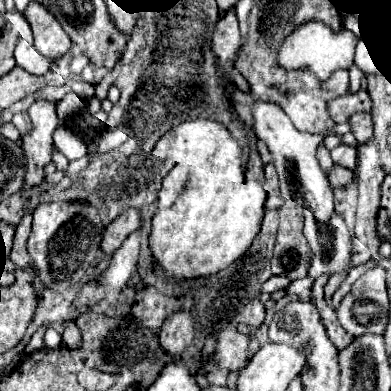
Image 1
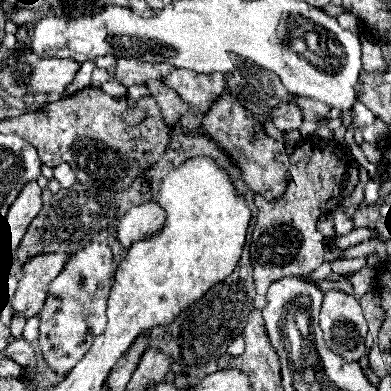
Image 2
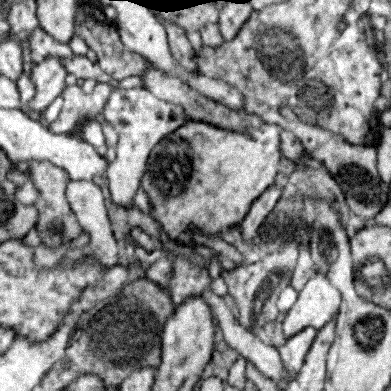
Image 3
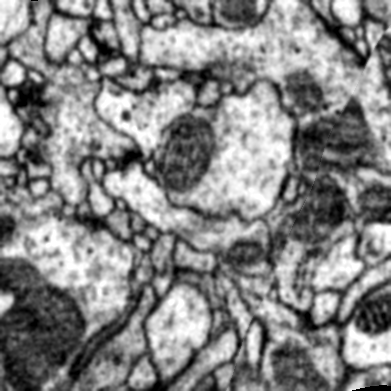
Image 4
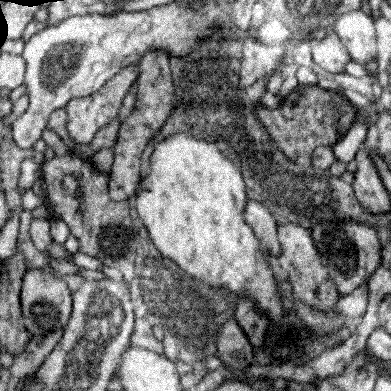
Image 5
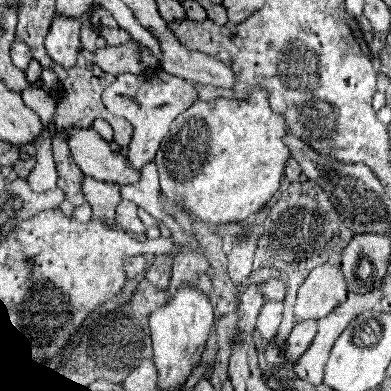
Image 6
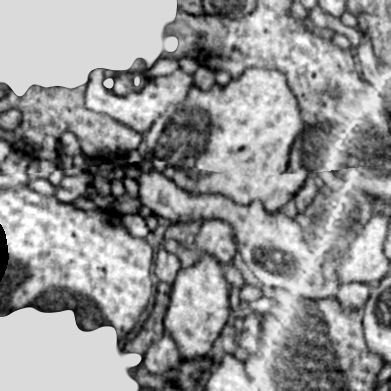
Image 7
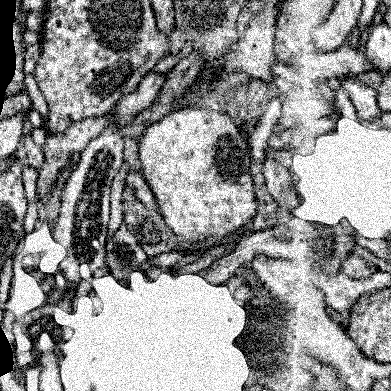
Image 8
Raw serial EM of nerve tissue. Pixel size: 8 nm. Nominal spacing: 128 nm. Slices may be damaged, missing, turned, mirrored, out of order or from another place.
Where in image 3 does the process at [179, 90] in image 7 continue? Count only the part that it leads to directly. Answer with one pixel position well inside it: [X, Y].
[142, 120]

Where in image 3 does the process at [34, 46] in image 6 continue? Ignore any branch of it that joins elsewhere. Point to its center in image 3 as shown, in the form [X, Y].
[22, 17]

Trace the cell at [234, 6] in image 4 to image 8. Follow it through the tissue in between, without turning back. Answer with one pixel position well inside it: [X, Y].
[161, 6]

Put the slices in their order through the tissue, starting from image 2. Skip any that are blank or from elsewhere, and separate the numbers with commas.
2, 5, 1, 8, 3, 6, 4, 7

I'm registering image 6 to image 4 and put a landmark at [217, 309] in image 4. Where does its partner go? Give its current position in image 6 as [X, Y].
[223, 297]

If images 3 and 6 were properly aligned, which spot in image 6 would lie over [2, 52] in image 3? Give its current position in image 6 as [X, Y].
[10, 43]

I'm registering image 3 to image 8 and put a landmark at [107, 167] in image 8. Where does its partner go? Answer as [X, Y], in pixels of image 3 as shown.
[302, 170]

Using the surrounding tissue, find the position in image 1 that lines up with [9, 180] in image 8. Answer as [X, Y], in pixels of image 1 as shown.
[381, 184]

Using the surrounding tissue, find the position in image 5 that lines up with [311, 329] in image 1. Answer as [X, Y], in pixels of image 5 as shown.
[90, 321]

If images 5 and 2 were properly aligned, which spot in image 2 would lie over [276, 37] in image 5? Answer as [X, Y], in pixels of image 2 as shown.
[119, 46]

